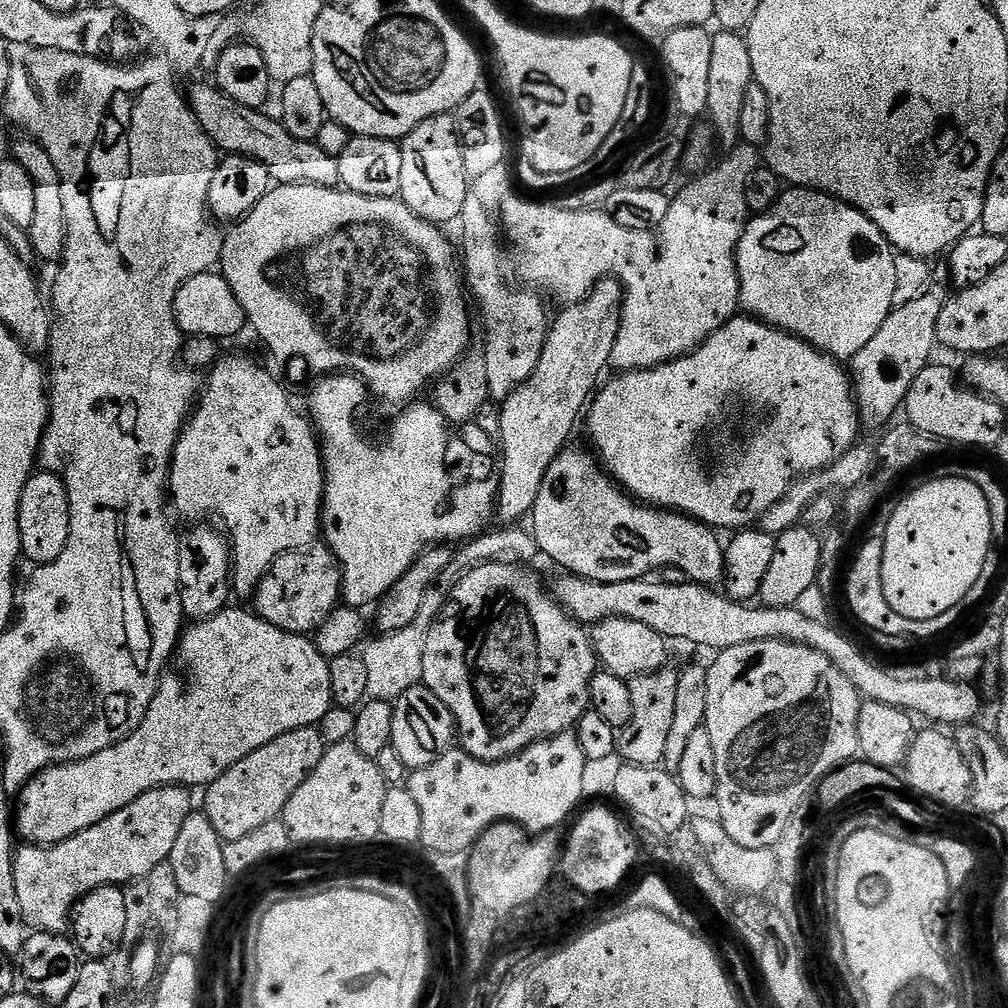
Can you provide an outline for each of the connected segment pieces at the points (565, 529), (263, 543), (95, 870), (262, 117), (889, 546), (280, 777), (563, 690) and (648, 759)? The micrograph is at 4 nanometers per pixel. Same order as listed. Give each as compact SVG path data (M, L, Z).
M568 446L553 462L552 467L546 470L545 480L542 482L541 492L538 494L535 504L535 515L540 515L540 520L544 524L553 524L556 527L556 560L565 568L565 573L572 576L580 576L583 580L593 580L599 584L617 584L618 582L630 582L631 580L643 580L651 577L655 568L677 568L680 572L685 572L687 579L693 584L702 584L705 586L716 586L725 579L724 575L724 549L725 545L720 544L720 540L715 531L709 528L707 524L700 523L699 520L693 520L692 517L683 515L671 510L661 510L655 506L649 506L633 498L621 485L617 484L615 479L602 467L601 461L597 459L591 451L583 452L580 448Z
M221 355L211 365L211 368L213 368L212 373L208 376L208 384L206 380L202 391L199 393L198 403L195 405L188 423L184 425L183 432L180 433L180 440L177 442L176 449L172 455L172 470L168 474L168 492L171 496L171 507L174 509L174 512L174 507L176 507L176 512L182 519L196 520L192 522L204 522L207 521L204 520L207 516L217 516L221 520L219 523L223 525L227 535L230 537L230 547L232 549L232 586L235 595L237 597L251 597L255 593L256 587L262 582L262 578L270 570L270 566L278 557L287 552L311 549L317 543L318 537L322 532L324 458L322 455L322 444L318 439L318 433L311 419L305 413L303 416L292 405L292 400L288 397L287 390L258 361L251 360L248 356L223 356Z
M183 786L152 788L146 794L142 794L142 798L130 802L130 806L122 806L122 810L102 818L102 822L94 822L94 826L62 842L47 846L25 843L17 847L14 858L14 887L18 889L18 903L22 906L24 921L29 929L67 933L70 928L70 917L87 892L107 884L127 886L133 880L141 880L158 865L165 863L170 850L174 850L174 841L178 838L178 833L182 831L182 822L186 822L186 818L194 810L192 796L193 793Z
M215 86L194 89L193 92L190 92L190 103L192 112L198 118L202 130L211 138L213 144L221 153L253 156L255 160L262 162L262 166L268 168L269 174L277 185L313 184L323 188L341 187L337 157L326 154L326 150L318 147L315 140L294 138L294 134L290 134L290 130L286 130L279 119L271 120L266 114L267 111L242 106L238 102L234 102L234 98L230 98Z
M945 475L943 479L932 480L929 484L924 484L921 488L914 489L893 510L892 517L889 518L888 525L885 526L884 533L882 533L884 542L882 558L880 559L882 590L884 591L886 602L890 602L890 610L894 610L894 614L902 614L902 618L910 618L911 620L938 620L942 614L946 614L946 610L950 610L959 604L964 604L966 594L970 594L970 590L974 585L981 583L989 555L993 551L992 543L994 543L994 537L992 534L992 523L990 522L990 506L986 506L986 498L982 494L982 490L978 490L978 486L974 486L974 482L963 480L961 476Z
M319 727L299 728L282 734L282 738L274 738L274 742L262 746L262 750L254 750L254 754L242 758L242 762L230 766L230 770L207 785L203 793L202 810L210 818L210 826L214 826L221 840L227 842L246 838L250 830L258 830L258 826L266 826L266 822L277 819L294 790L298 790L314 766L322 762L325 747Z
M499 562L475 568L458 582L426 634L423 687L446 702L456 722L459 747L479 760L505 760L540 740L572 732L592 702L590 686L598 661L589 629L544 589L532 570Z
M665 666L657 672L645 676L633 676L628 681L630 699L634 701L634 714L631 722L619 733L618 756L629 764L656 766L666 754L666 738L674 722L674 705L678 695L679 671Z

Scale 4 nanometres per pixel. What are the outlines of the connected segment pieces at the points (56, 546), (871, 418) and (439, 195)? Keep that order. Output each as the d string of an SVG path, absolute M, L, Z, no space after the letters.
M40 472L29 476L22 490L18 510L18 530L20 550L25 561L33 560L33 565L52 564L66 550L70 538L70 498L63 479L52 472Z
M937 267L926 294L906 306L893 307L878 334L874 334L874 338L870 338L870 342L852 357L850 368L854 373L854 395L860 409L860 423L867 431L869 428L879 433L895 421L892 419L903 409L906 394L910 386L914 386L914 378L922 374L927 364L933 363L932 351L938 348L938 314L942 314L942 306L946 306L950 295L949 280L947 267Z
M455 115L426 118L411 134L399 141L402 150L402 186L399 199L421 220L437 226L459 221L463 204L470 195L470 177L464 165L464 146L460 142Z

